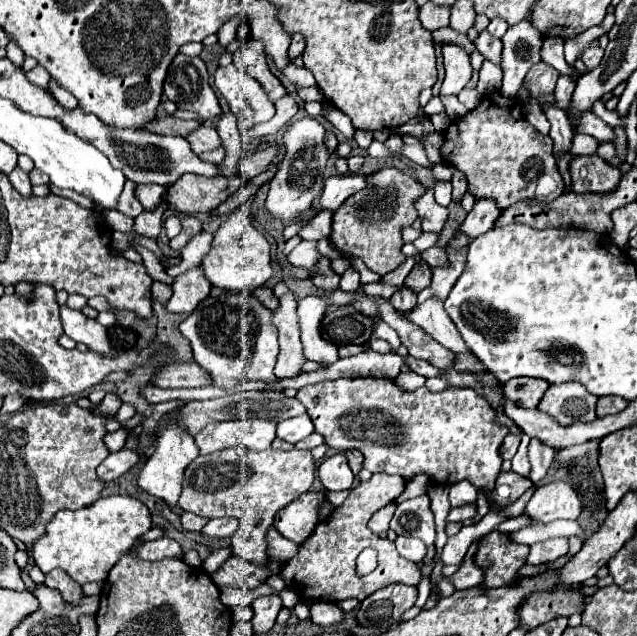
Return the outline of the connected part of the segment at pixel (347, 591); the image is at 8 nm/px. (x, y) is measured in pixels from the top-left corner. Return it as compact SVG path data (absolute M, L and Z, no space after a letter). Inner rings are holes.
M373 473L369 481L361 481L355 489L351 489L345 503L341 507L335 507L331 515L317 525L313 535L299 547L299 553L285 563L281 577L285 579L287 589L295 593L303 591L303 599L337 603L347 597L355 597L357 601L363 601L371 593L391 583L417 587L421 579L419 567L399 557L393 541L375 535L367 527L367 521L373 517L373 513L383 509L389 501L395 501L403 493L403 489L405 489L405 479L389 473ZM365 547L373 547L379 553L379 565L373 573L359 577L355 573L355 559Z

